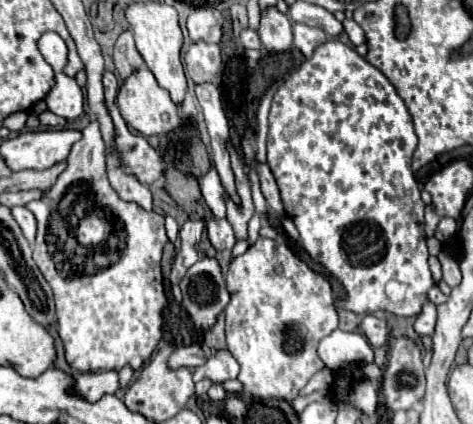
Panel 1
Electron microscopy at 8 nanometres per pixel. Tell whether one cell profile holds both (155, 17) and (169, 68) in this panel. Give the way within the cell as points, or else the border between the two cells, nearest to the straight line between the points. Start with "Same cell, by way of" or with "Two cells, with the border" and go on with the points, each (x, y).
Same cell, by way of (162, 43)

